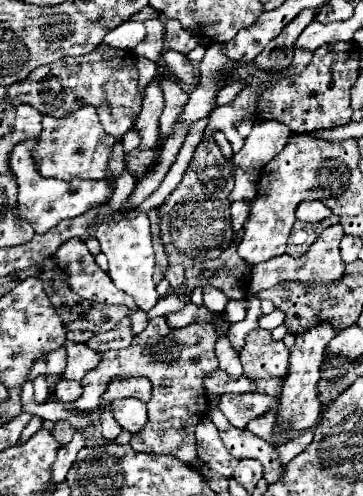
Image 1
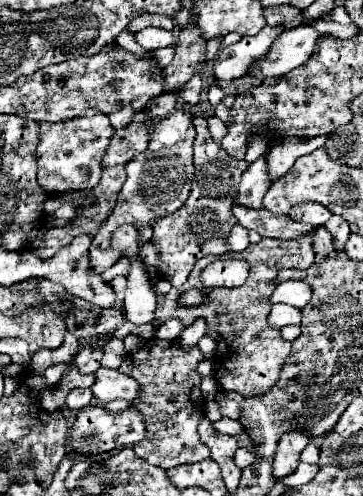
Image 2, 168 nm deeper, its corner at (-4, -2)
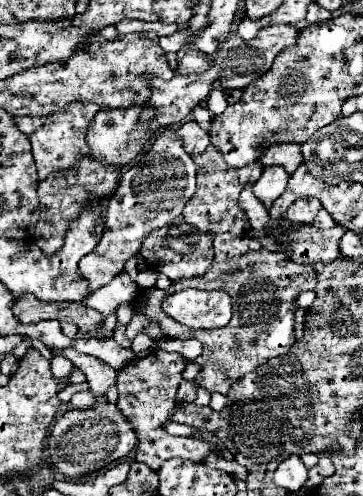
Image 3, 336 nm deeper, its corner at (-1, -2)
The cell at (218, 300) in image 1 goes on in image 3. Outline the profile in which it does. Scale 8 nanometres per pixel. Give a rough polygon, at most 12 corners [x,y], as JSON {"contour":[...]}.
{"contour":[[153,349],[117,377],[117,405],[139,437],[135,459],[157,471],[203,461],[211,445],[163,427],[185,363]]}

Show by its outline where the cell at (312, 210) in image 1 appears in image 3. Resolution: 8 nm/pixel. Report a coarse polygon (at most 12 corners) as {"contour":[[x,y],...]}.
{"contour":[[297,199],[285,217],[291,223],[311,223],[321,203]]}

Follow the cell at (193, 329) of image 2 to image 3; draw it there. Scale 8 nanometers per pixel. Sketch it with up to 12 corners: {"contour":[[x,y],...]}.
{"contour":[[183,379],[177,391],[179,403],[195,401],[195,381]]}

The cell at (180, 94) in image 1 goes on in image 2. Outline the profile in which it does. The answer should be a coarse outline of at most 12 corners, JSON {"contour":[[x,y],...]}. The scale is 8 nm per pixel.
{"contour":[[192,115],[156,121],[90,245],[100,275],[120,223],[154,225],[192,187]]}

